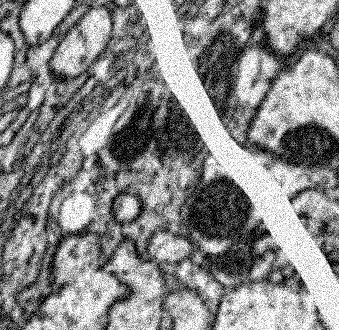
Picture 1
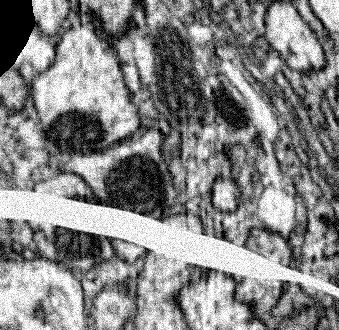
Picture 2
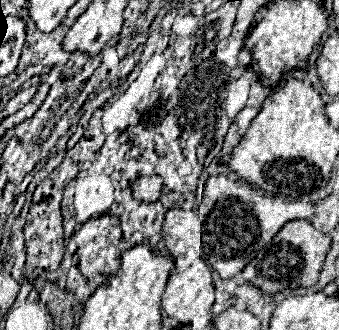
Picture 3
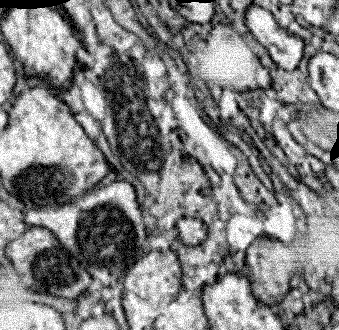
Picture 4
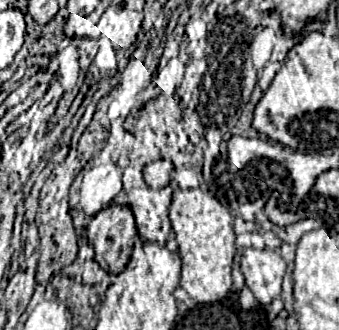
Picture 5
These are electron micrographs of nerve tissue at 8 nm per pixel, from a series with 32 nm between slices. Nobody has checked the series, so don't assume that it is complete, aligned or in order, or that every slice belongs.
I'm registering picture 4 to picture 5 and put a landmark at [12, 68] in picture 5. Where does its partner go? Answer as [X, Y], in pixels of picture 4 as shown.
[323, 109]

